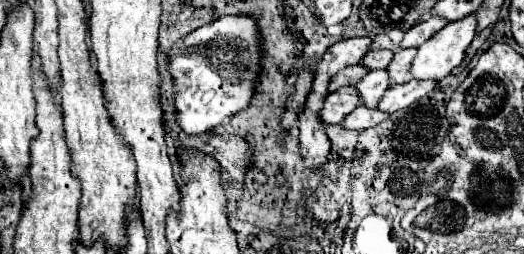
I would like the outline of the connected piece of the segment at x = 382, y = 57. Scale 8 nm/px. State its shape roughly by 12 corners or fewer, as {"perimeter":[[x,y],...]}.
{"perimeter":[[371,49],[363,57],[369,69],[385,69],[393,51]]}

